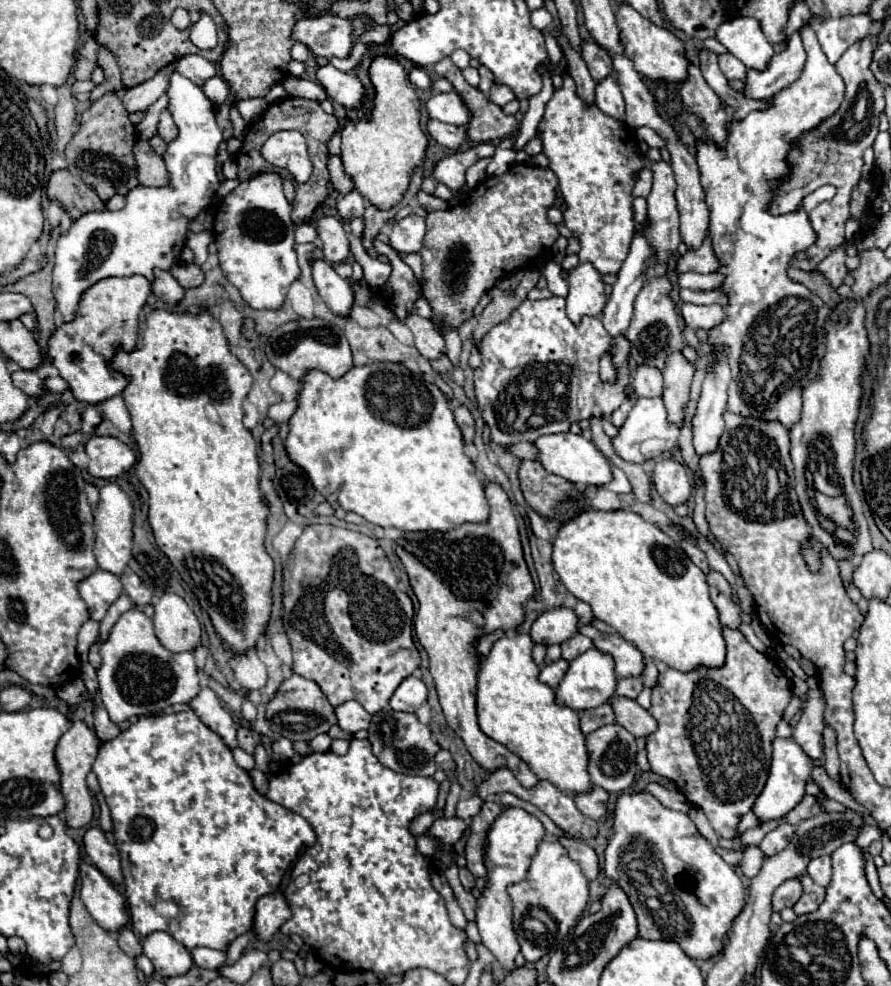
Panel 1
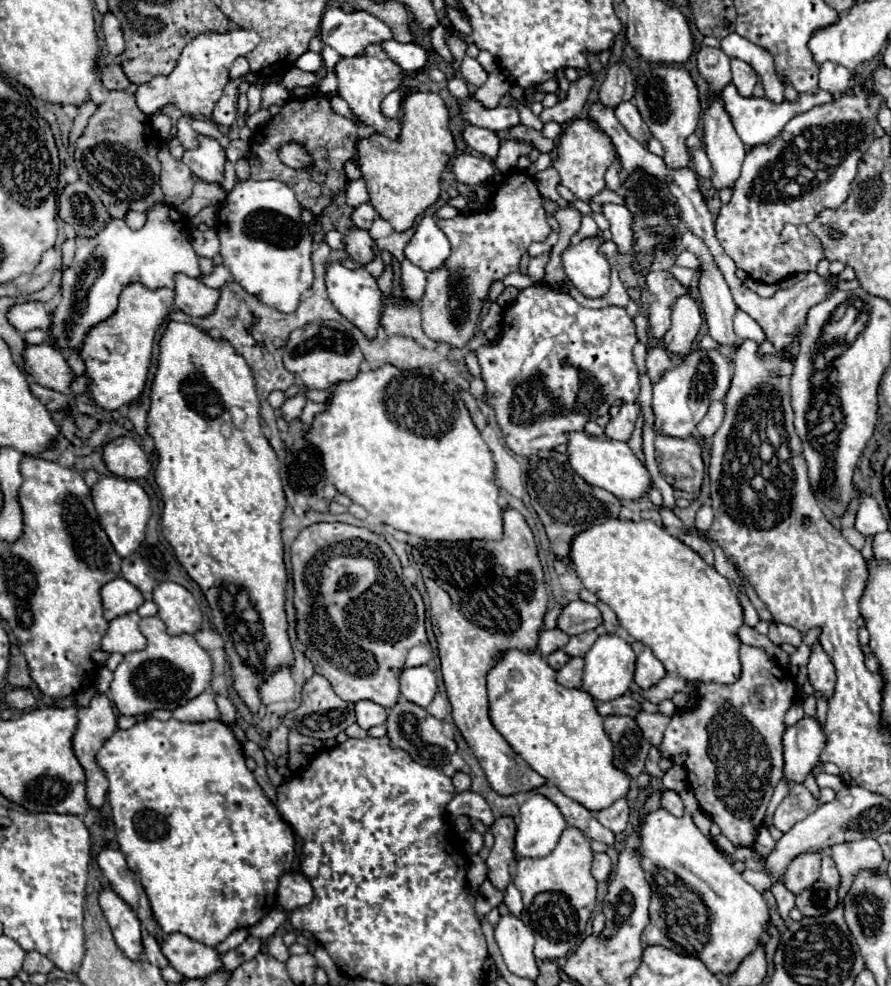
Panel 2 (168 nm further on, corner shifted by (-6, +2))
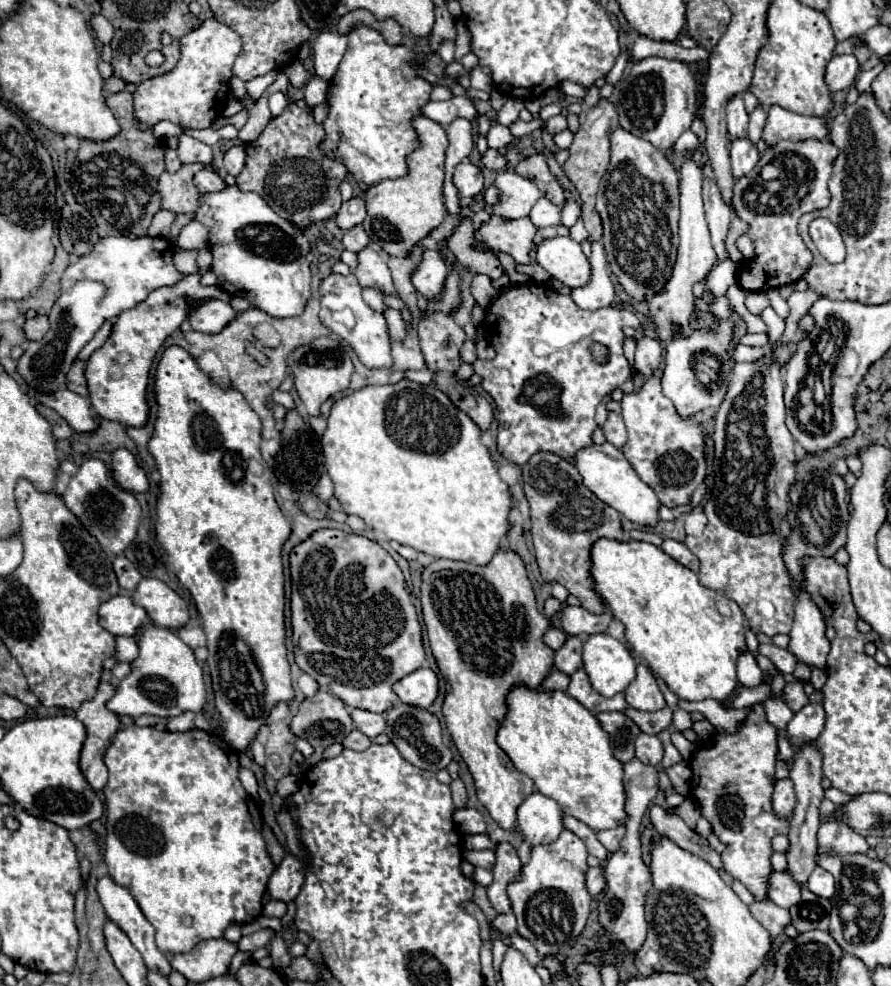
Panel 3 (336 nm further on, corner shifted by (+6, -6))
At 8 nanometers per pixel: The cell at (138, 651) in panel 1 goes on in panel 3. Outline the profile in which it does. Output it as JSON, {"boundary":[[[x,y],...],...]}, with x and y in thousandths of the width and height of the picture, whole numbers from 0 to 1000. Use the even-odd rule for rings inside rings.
{"boundary":[[[168,634],[155,648],[155,666],[148,670],[146,683],[130,695],[126,709],[119,717],[130,725],[177,725],[193,727],[207,721],[224,723],[231,711],[227,678],[218,668],[215,658],[195,642],[184,636]]]}

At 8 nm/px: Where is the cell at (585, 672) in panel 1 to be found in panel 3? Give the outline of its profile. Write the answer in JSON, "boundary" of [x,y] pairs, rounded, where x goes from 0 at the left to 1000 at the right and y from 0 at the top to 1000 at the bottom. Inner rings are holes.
{"boundary":[[[680,642],[662,644],[653,668],[662,695],[678,707],[698,703],[714,687],[714,670],[705,656]]]}

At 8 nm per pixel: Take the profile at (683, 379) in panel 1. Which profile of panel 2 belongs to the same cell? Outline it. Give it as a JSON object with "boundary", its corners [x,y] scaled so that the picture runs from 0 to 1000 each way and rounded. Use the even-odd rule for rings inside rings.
{"boundary":[[[770,293],[770,297],[763,299],[754,309],[754,332],[745,340],[750,358],[761,358],[763,362],[774,358],[788,326],[790,322],[786,317],[786,309]]]}

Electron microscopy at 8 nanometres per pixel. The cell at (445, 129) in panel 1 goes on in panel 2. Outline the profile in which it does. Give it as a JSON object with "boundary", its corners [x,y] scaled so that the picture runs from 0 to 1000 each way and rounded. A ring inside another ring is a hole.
{"boundary":[[[532,127],[525,129],[521,133],[521,143],[530,151],[534,151],[536,155],[541,155],[541,157],[545,157],[550,161],[557,161],[559,153],[561,153],[561,141],[559,141],[559,137],[554,133],[543,131],[543,129],[532,129]]]}

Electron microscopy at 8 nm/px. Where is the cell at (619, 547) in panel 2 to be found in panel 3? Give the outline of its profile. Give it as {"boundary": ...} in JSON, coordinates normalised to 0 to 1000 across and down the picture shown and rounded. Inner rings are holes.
{"boundary":[[[673,545],[664,557],[662,557],[662,567],[664,567],[664,575],[662,575],[662,583],[664,583],[664,589],[667,589],[667,599],[669,603],[676,608],[676,612],[680,614],[680,618],[685,620],[685,624],[689,628],[694,628],[698,634],[700,634],[700,646],[703,646],[703,654],[709,658],[712,664],[721,666],[730,678],[734,681],[736,687],[741,687],[763,709],[770,709],[770,711],[788,711],[788,709],[804,709],[804,711],[813,711],[828,695],[828,689],[826,689],[826,668],[828,668],[828,660],[837,656],[835,652],[835,624],[831,620],[831,616],[822,610],[815,610],[817,616],[819,616],[819,626],[813,626],[806,622],[806,616],[804,614],[804,605],[806,601],[799,599],[799,597],[792,597],[786,589],[783,589],[783,583],[779,579],[774,579],[772,575],[763,573],[761,569],[756,569],[752,563],[747,563],[741,555],[732,553],[732,551],[725,551],[725,549],[691,549],[691,547],[680,547],[680,545]]]}

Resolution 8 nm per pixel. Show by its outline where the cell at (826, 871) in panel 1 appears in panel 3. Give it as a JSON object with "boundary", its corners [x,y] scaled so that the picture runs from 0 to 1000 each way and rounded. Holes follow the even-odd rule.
{"boundary":[[[916,879],[916,881],[911,883],[905,900],[907,900],[911,906],[925,910],[925,912],[932,912],[932,910],[936,908],[936,904],[938,904],[936,889],[934,889],[927,881],[923,881],[923,879]]]}

